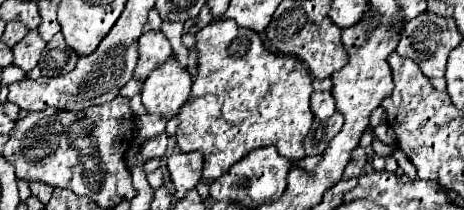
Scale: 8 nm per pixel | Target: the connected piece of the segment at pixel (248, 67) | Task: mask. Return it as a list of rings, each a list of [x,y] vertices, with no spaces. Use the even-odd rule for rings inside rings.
[[[219,19],[199,29],[195,33],[195,49],[197,49],[197,75],[193,77],[189,97],[175,115],[179,119],[175,135],[177,135],[177,147],[183,153],[189,151],[203,153],[205,179],[221,177],[225,171],[229,171],[233,163],[237,163],[257,147],[273,145],[283,157],[291,161],[305,157],[301,141],[313,123],[313,113],[309,109],[309,95],[313,93],[313,87],[311,87],[311,75],[299,57],[277,55],[275,51],[265,49],[259,33],[237,27],[237,23],[229,19]]]

